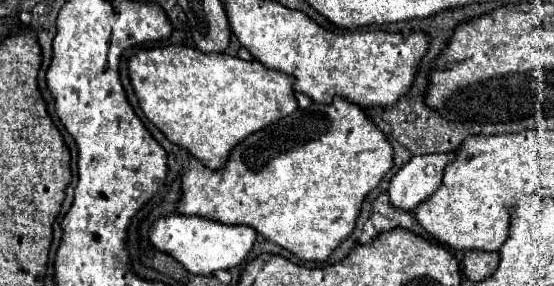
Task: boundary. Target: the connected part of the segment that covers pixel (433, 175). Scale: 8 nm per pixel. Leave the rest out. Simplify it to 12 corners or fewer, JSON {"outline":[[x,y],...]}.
{"outline":[[456,152],[414,156],[392,180],[390,202],[414,210],[442,184]]}

